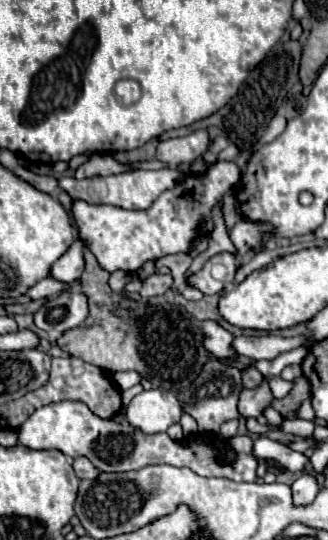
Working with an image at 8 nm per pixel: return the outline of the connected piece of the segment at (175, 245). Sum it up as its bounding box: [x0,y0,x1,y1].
[72,161,240,273]

